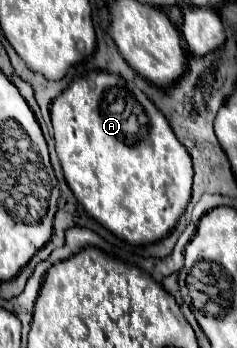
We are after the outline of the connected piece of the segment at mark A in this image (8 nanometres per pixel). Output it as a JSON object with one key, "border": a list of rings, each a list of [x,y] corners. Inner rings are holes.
{"border":[[[93,71],[87,77],[73,79],[51,103],[51,119],[65,181],[83,209],[97,223],[131,245],[147,245],[171,233],[191,199],[193,167],[189,153],[173,135],[169,121],[145,93],[135,95],[121,75]]]}

